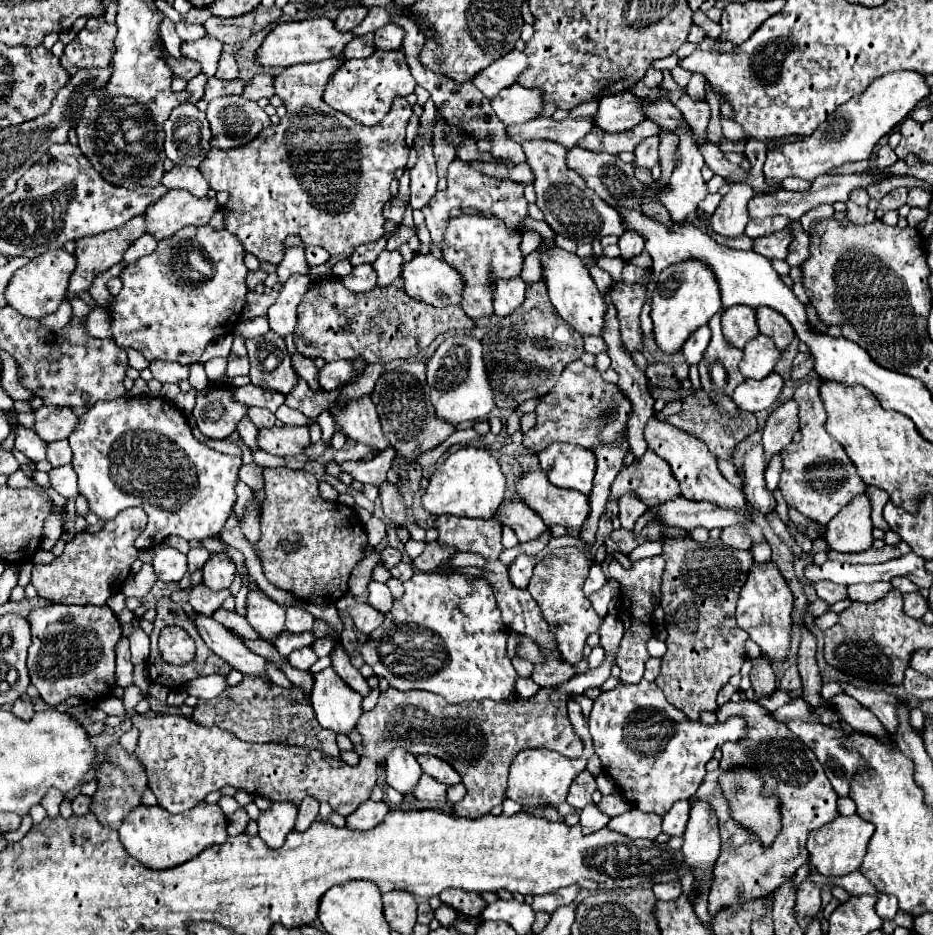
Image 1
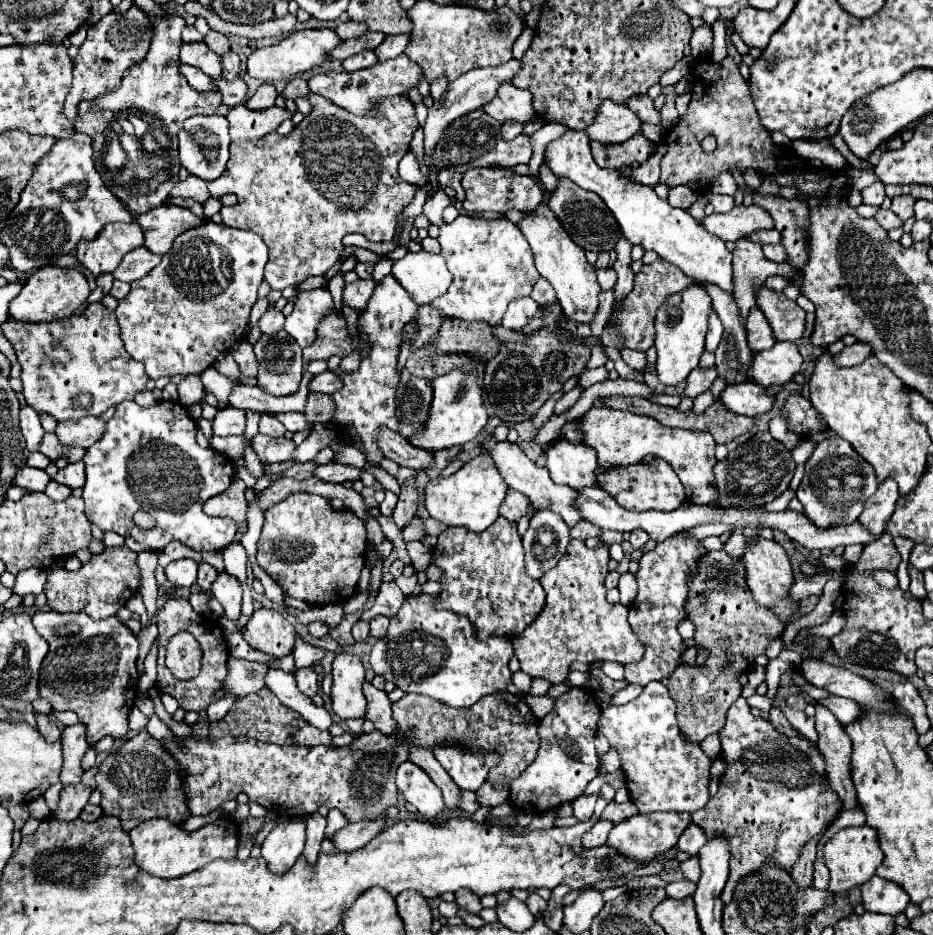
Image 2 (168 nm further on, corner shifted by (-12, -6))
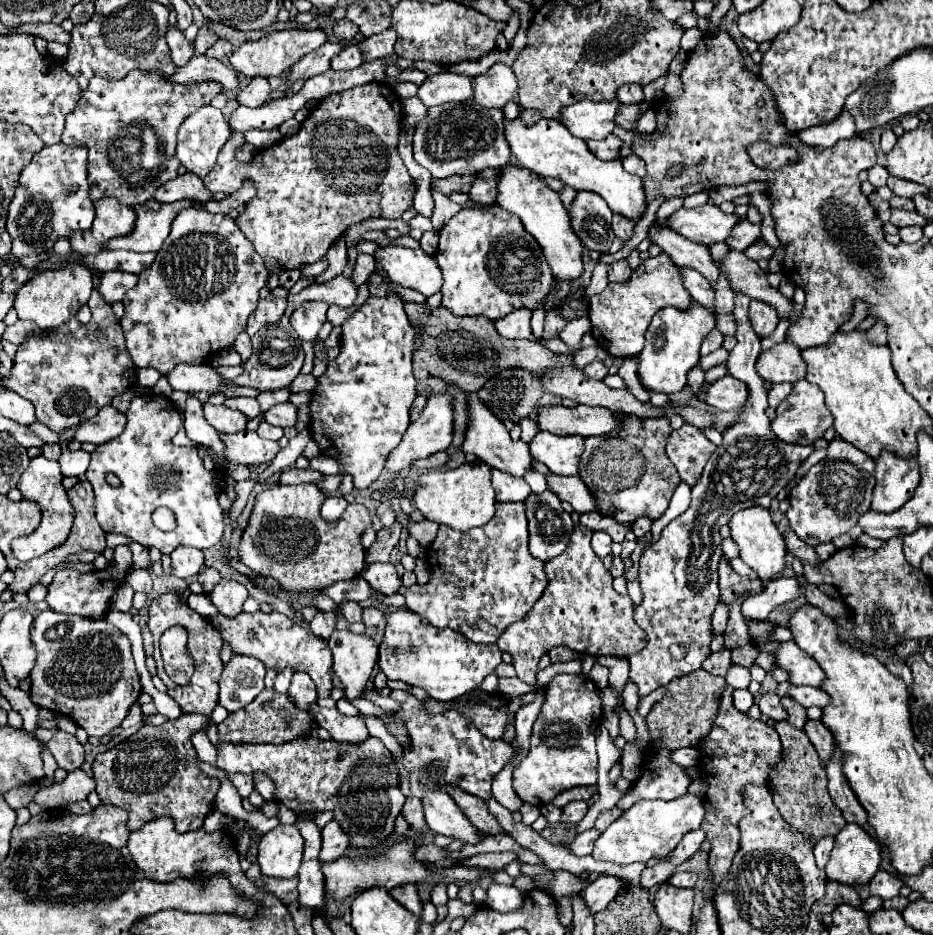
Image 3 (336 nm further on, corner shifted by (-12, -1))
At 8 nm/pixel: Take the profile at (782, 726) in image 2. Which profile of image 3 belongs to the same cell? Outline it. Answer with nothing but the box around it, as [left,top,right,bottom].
[770,720,846,846]

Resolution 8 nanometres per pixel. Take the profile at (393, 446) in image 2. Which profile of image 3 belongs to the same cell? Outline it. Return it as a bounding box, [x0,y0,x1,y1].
[412,452,448,470]

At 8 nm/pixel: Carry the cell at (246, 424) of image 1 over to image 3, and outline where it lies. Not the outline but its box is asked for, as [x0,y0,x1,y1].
[224,398,260,418]

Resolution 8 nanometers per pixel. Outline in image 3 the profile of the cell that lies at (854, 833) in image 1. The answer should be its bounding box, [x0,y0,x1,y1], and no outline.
[826,824,880,884]

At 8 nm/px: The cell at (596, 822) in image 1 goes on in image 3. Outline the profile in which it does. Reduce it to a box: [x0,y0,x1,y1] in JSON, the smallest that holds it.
[570,828,600,856]

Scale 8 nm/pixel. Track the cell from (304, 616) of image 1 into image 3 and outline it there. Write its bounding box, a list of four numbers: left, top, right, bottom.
[310,612,336,640]

